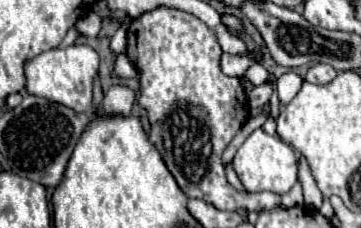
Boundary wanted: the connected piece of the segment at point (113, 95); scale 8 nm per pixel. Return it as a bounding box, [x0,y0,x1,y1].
[104,85,136,115]

